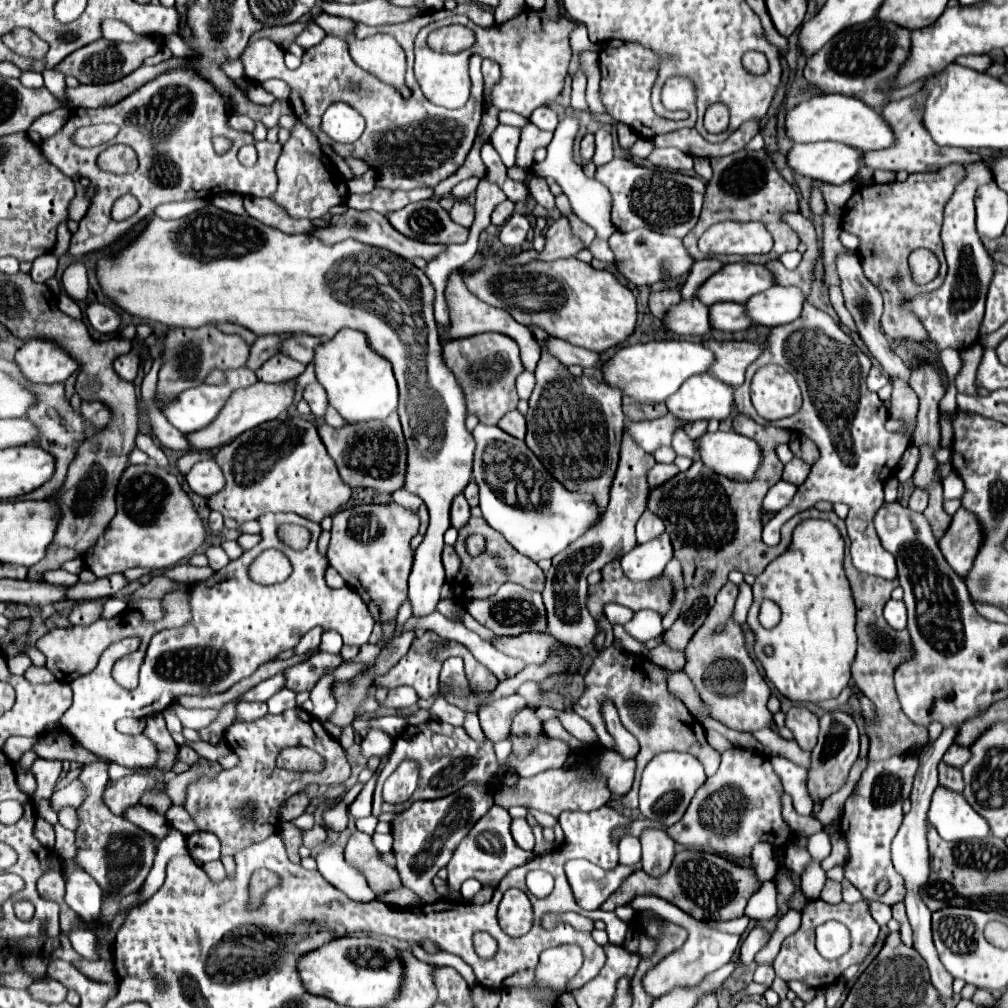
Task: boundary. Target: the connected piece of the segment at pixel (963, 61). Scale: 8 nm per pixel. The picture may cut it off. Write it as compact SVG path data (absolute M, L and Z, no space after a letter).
M984 54L984 56L962 56L962 58L956 60L956 64L960 64L960 66L968 66L968 68L972 68L972 70L980 70L980 72L984 72L992 62L990 62L990 58Z

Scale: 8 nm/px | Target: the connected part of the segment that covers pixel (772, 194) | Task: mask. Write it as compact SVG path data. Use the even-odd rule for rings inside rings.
M740 150L740 152L730 154L730 156L712 158L712 170L714 170L714 176L706 186L706 198L704 198L704 208L702 208L700 220L682 240L686 250L688 250L688 254L694 260L702 260L704 258L702 252L696 248L696 242L702 236L702 232L708 230L710 226L714 226L716 222L724 222L724 220L762 222L766 226L766 230L774 238L774 248L770 250L770 254L756 256L756 262L760 262L760 264L776 260L784 252L798 248L800 240L798 240L796 232L788 224L784 224L780 220L780 216L784 212L798 212L798 194L780 176L780 172L776 170L776 166L774 166L774 162L772 162L772 158L768 156L766 150L758 150L758 152Z

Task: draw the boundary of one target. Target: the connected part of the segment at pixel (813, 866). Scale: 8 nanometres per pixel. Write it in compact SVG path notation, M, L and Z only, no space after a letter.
M810 860L810 864L806 864L804 872L800 874L802 880L802 892L806 898L820 898L820 892L826 884L826 872L820 866L818 860Z

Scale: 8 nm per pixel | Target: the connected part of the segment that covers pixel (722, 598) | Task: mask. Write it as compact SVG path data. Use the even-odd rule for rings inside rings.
M728 582L716 596L716 604L708 614L702 628L692 636L686 648L686 664L684 672L692 680L696 692L706 704L710 716L724 726L738 732L756 732L768 728L772 722L772 714L766 708L770 698L770 688L766 680L760 676L754 660L746 650L744 630L738 622L734 622L734 604L738 598L738 586ZM722 626L718 632L716 628Z

